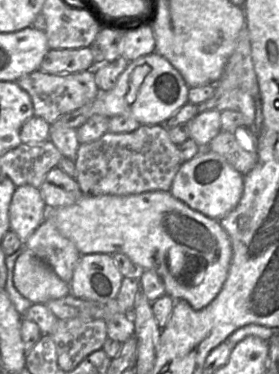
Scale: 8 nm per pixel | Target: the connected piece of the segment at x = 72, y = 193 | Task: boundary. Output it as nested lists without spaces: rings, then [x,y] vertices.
[[[58,167],[47,173],[39,189],[47,208],[70,206],[83,196],[77,180]]]

